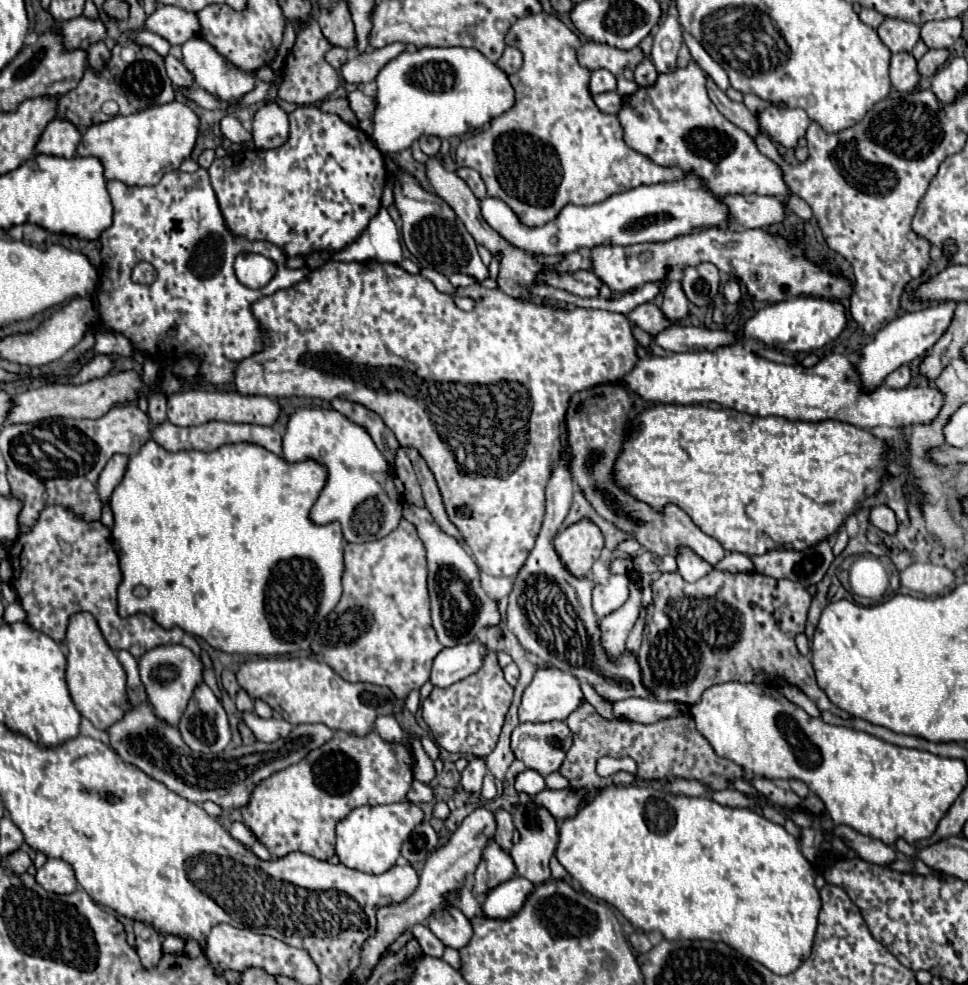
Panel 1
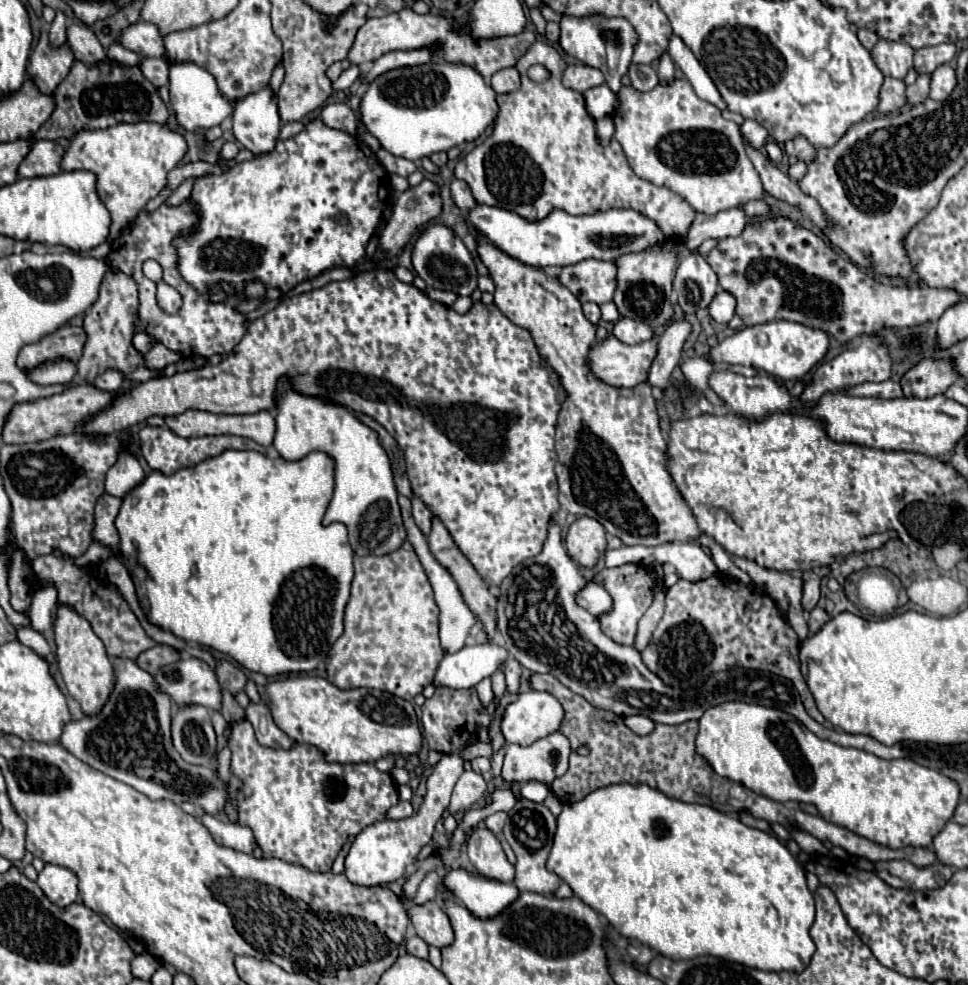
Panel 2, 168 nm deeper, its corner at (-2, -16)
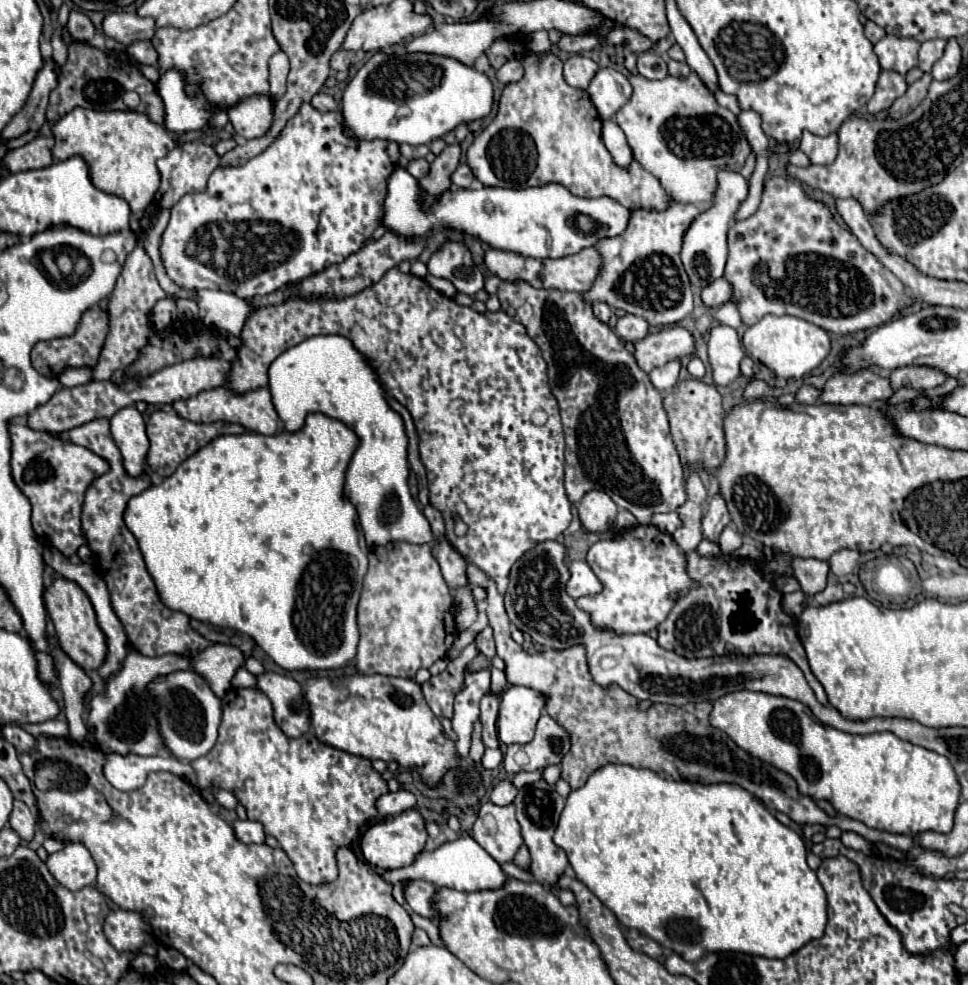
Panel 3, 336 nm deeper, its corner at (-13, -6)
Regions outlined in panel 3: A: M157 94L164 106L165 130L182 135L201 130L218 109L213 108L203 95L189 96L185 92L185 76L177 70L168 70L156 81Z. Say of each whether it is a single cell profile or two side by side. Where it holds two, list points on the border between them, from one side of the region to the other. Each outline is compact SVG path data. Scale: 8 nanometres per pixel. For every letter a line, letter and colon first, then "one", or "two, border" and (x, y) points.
A: one

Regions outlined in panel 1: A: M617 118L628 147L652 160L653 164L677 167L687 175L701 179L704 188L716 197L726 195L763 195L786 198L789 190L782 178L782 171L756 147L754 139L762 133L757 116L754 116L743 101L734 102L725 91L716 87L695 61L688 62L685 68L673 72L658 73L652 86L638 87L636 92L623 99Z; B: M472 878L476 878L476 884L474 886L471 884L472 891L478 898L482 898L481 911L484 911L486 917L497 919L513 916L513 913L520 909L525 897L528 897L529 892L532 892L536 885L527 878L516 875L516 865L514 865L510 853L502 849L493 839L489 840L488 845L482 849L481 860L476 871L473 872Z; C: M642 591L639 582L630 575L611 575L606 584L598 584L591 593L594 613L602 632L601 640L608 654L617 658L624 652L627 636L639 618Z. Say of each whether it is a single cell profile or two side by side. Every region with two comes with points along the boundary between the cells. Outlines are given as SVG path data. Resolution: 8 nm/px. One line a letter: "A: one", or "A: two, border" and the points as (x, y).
A: two, border (707, 77), (705, 87), (709, 99), (721, 113), (753, 139)
B: two, border (515, 875), (489, 889), (483, 897)
C: two, border (630, 577), (627, 585), (628, 594), (625, 600), (617, 608), (599, 619)

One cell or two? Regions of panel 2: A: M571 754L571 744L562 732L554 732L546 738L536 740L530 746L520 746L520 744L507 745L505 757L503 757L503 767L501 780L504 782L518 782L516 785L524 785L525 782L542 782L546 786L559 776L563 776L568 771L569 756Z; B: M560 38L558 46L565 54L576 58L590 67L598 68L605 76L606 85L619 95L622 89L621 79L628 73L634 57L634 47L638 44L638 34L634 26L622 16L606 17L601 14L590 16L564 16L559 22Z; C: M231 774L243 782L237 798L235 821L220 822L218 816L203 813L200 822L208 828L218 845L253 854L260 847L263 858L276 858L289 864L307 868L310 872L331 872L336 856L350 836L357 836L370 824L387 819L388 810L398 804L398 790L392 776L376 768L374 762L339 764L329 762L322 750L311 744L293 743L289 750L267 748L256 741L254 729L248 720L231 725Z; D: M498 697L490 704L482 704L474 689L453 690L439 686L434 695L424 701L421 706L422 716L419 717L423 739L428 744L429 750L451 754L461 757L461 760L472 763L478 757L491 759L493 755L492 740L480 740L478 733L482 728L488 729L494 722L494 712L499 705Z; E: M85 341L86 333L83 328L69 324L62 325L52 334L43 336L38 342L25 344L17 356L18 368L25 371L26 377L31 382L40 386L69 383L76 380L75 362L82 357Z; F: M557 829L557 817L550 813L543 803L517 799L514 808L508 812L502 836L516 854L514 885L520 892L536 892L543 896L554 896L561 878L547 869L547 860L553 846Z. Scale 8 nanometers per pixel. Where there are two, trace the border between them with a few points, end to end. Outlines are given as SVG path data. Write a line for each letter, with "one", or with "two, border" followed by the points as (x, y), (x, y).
A: one
B: one
C: two, border (235, 822), (246, 826), (252, 832), (257, 846)
D: one
E: two, border (74, 362), (71, 359), (57, 357), (42, 361), (25, 371)
F: one

